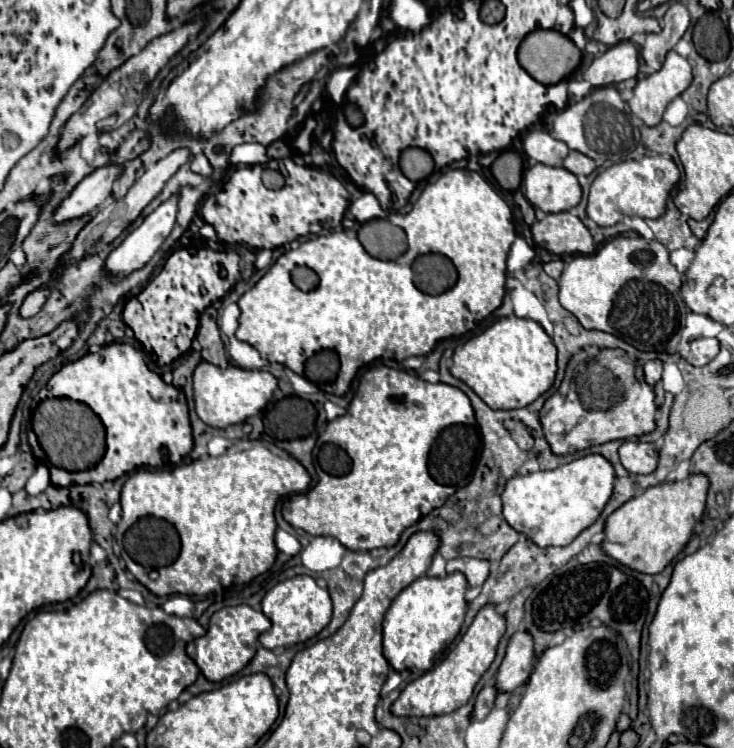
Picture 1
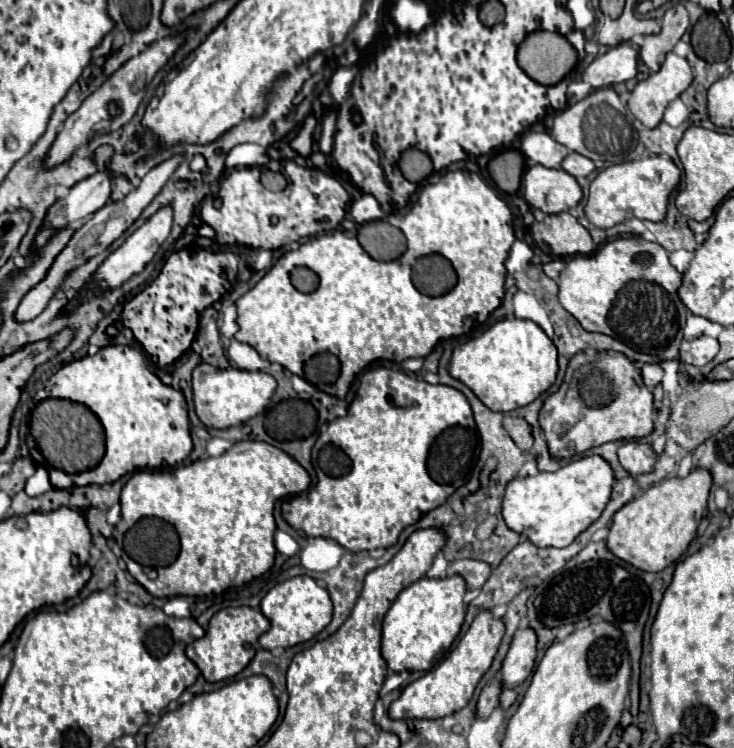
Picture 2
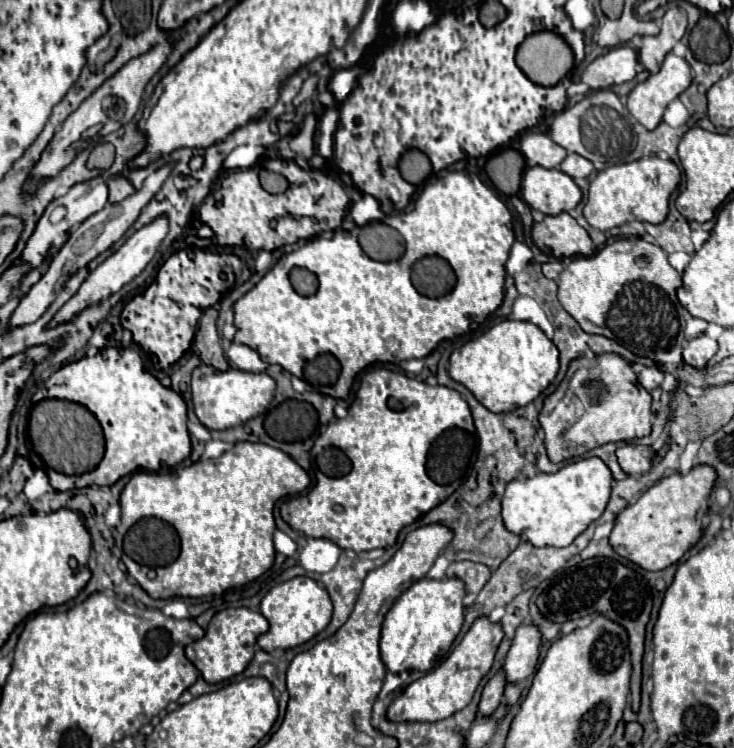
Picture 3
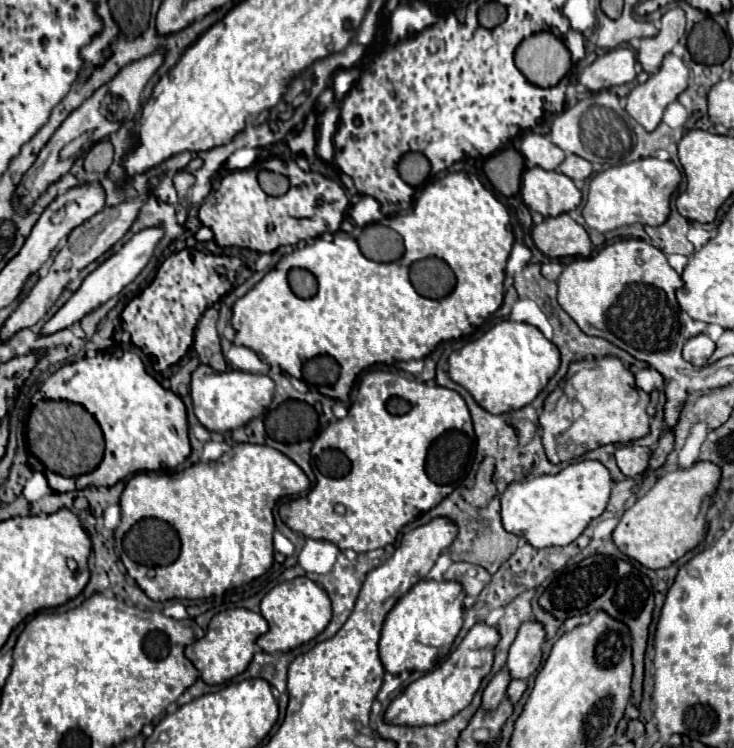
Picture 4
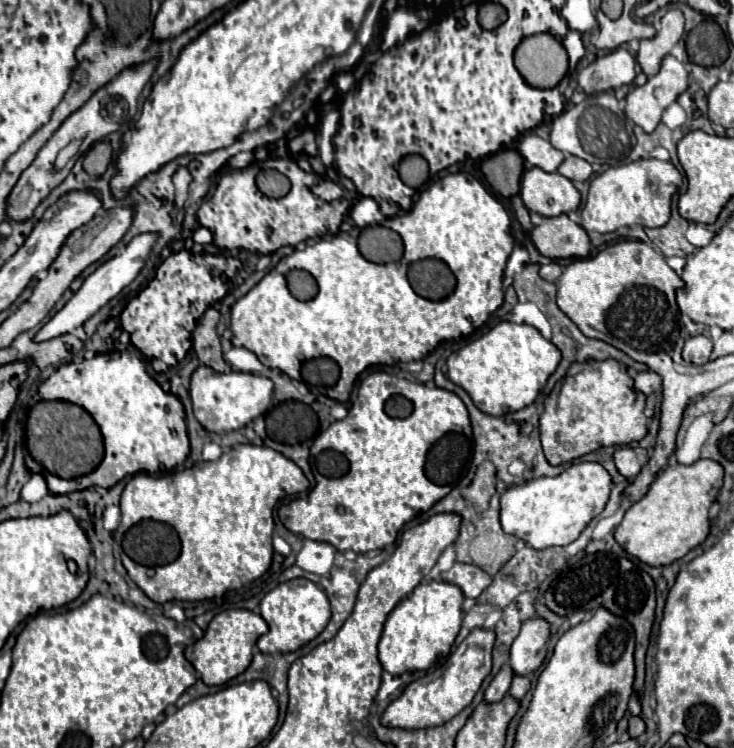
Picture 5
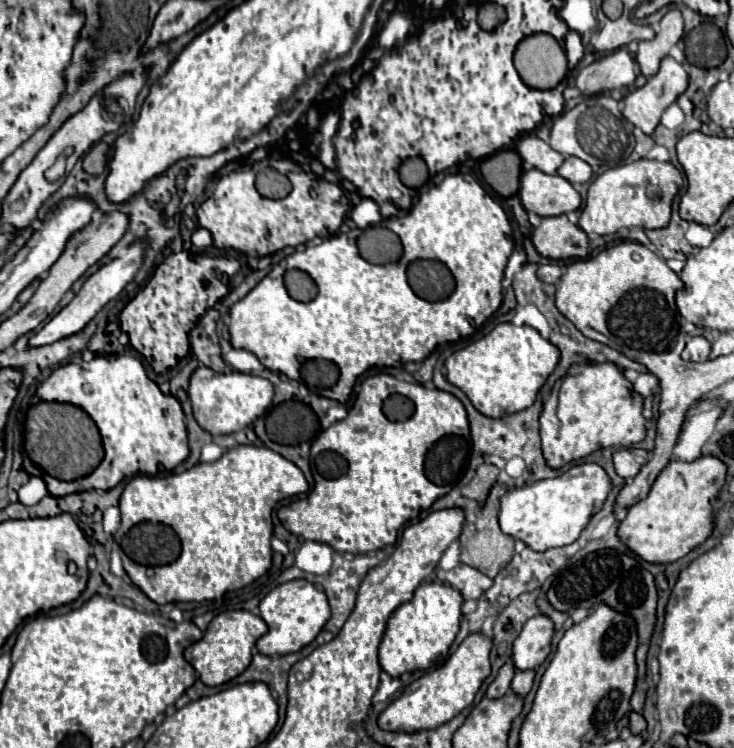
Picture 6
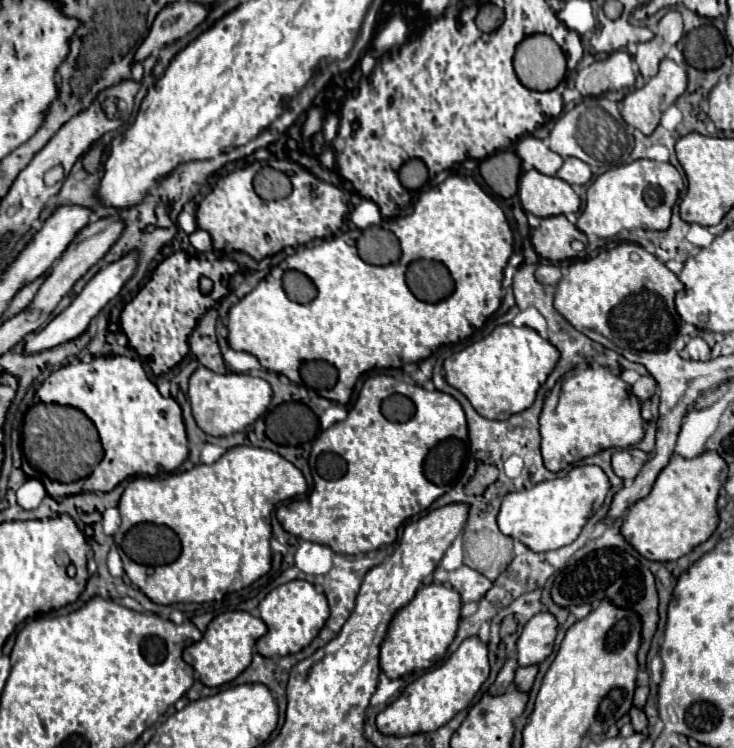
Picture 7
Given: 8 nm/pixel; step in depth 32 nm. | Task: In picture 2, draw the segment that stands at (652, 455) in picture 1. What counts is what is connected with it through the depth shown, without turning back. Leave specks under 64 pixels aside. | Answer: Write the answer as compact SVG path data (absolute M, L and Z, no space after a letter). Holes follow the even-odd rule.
M624 442L618 448L618 458L622 468L632 474L648 474L652 472L654 464L656 464L656 452L652 450L652 444L640 444L640 442Z

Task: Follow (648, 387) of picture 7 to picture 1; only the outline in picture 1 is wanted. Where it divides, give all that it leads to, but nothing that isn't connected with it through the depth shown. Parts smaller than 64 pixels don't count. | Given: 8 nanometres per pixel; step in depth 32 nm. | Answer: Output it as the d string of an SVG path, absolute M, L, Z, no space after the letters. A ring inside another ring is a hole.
M650 360L644 364L644 376L646 376L646 382L648 384L656 384L662 376L662 360Z

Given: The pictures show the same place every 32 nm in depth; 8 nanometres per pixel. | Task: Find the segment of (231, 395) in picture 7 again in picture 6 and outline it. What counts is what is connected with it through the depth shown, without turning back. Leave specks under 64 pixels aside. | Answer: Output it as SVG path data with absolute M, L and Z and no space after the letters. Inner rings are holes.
M198 366L190 378L188 396L192 400L196 422L212 436L218 436L218 434L238 432L248 424L252 424L256 416L262 416L272 404L274 386L270 384L270 380L260 376L252 376L244 372L218 374L206 366Z

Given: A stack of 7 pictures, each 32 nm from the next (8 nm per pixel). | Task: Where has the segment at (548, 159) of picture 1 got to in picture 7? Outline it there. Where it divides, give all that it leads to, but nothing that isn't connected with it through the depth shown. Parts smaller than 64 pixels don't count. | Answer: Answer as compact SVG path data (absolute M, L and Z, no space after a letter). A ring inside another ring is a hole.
M534 136L522 138L516 146L516 154L522 158L524 164L528 164L548 176L554 176L564 162L564 158L560 154L552 152L540 138L534 138Z

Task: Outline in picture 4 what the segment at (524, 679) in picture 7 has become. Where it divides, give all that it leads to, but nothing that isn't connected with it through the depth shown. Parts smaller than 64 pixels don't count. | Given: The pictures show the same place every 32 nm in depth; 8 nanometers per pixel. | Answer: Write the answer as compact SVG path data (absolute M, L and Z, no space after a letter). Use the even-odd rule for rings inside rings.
M512 680L508 690L506 690L506 696L508 696L508 700L512 704L516 704L520 700L520 696L524 694L524 690L526 690L526 682L524 680Z

